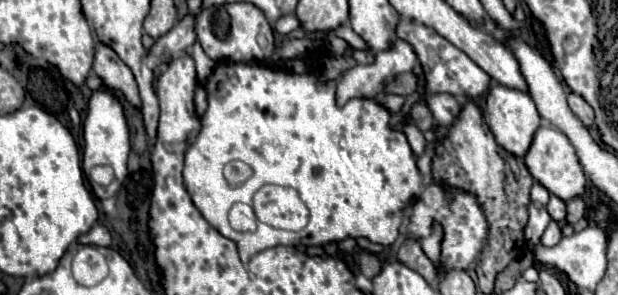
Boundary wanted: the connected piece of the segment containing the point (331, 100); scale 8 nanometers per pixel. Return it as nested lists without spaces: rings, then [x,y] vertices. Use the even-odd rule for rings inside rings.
[[[218,62],[214,74],[206,82],[208,110],[202,116],[202,130],[196,142],[186,150],[184,160],[184,188],[190,194],[194,206],[222,236],[236,242],[242,262],[248,262],[254,254],[274,246],[324,246],[328,242],[340,242],[344,238],[368,238],[372,242],[390,246],[398,238],[402,212],[410,200],[420,194],[420,172],[416,168],[416,156],[402,132],[390,130],[390,112],[378,106],[374,100],[348,100],[346,106],[336,106],[336,82],[322,82],[318,72],[306,72],[302,76],[274,70],[268,66],[226,64]],[[232,160],[244,160],[252,166],[254,176],[240,188],[230,188],[222,176],[222,170]],[[236,202],[252,204],[258,216],[258,230],[254,234],[240,234],[228,224],[228,210]]]

